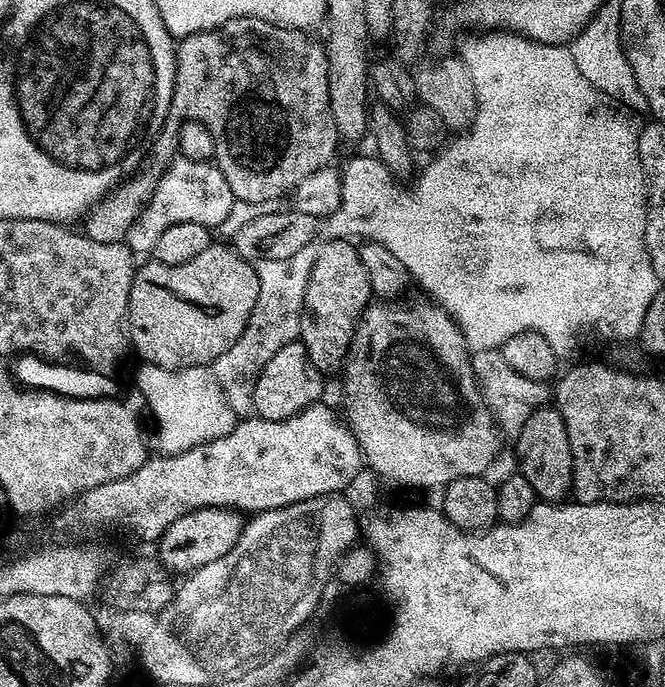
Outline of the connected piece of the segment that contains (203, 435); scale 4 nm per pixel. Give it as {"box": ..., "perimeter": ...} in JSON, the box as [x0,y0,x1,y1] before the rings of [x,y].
{"box":[136,362,238,456],"perimeter":[[[144,362],[136,372],[136,384],[139,395],[143,396],[147,411],[152,411],[156,419],[156,444],[166,456],[177,456],[194,446],[203,446],[230,434],[238,423],[238,417],[230,408],[222,388],[215,380],[215,374],[207,367],[203,368],[163,368]]]}

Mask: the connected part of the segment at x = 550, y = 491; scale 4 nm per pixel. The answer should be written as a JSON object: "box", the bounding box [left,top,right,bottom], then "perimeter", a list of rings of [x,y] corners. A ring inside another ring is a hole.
{"box":[515,406,572,502],"perimeter":[[[555,406],[539,408],[522,426],[515,437],[516,452],[520,455],[519,475],[534,486],[537,497],[544,502],[560,502],[572,491],[572,451],[570,438],[566,434],[566,422]]]}

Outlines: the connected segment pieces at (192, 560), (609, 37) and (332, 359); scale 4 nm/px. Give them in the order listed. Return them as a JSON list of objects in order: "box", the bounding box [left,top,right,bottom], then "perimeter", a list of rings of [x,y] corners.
[{"box":[158,508,245,574],"perimeter":[[[199,508],[190,514],[182,514],[160,535],[158,541],[158,547],[160,547],[158,559],[161,564],[174,572],[176,570],[184,572],[183,574],[191,574],[197,568],[201,568],[218,558],[222,558],[222,554],[226,554],[231,550],[238,542],[240,531],[243,530],[245,523],[245,517],[235,508]]]},{"box":[570,7,648,114],"perimeter":[[[615,7],[601,8],[595,18],[570,41],[570,51],[572,64],[578,66],[582,78],[586,78],[590,86],[602,90],[602,94],[606,94],[611,100],[617,100],[619,104],[625,104],[637,114],[648,112],[646,94],[638,90],[634,70],[630,70],[630,62],[624,53],[624,45],[620,43],[620,17]]]},{"box":[299,239,373,374],"perimeter":[[[325,239],[323,243],[315,253],[305,288],[303,311],[306,315],[301,322],[299,339],[306,346],[310,362],[314,362],[320,372],[331,374],[343,369],[360,318],[373,295],[359,247],[348,240]]]}]

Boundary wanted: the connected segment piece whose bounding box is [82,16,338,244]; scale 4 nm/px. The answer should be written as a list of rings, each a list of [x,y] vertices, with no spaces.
[[[243,16],[242,18],[230,18],[230,22],[226,22],[222,26],[218,26],[209,32],[199,32],[198,34],[190,34],[189,36],[183,37],[176,44],[176,81],[174,82],[172,101],[170,102],[170,110],[168,111],[166,122],[162,126],[160,133],[156,135],[156,140],[151,148],[149,148],[148,155],[145,156],[144,162],[140,165],[138,171],[113,188],[100,201],[97,207],[87,213],[86,219],[83,221],[83,224],[85,224],[82,224],[83,231],[86,235],[94,238],[94,242],[118,244],[127,241],[130,226],[134,226],[136,219],[146,210],[148,203],[154,198],[154,190],[158,190],[158,184],[162,182],[162,178],[166,174],[168,167],[172,165],[172,161],[178,155],[180,127],[186,120],[198,122],[202,126],[206,126],[206,130],[210,130],[210,134],[214,138],[214,146],[216,147],[214,163],[220,169],[220,173],[226,178],[226,182],[230,182],[230,190],[237,201],[245,200],[248,204],[264,204],[260,206],[271,205],[268,204],[271,200],[280,200],[287,192],[288,195],[295,193],[296,188],[302,182],[302,178],[306,178],[306,174],[314,174],[314,170],[329,167],[333,163],[332,155],[336,152],[338,133],[334,118],[330,114],[327,54],[323,43],[318,42],[318,44],[315,44],[308,36],[311,35],[307,31],[298,28],[284,28],[280,24],[272,24],[269,20],[254,18],[253,16]]]

